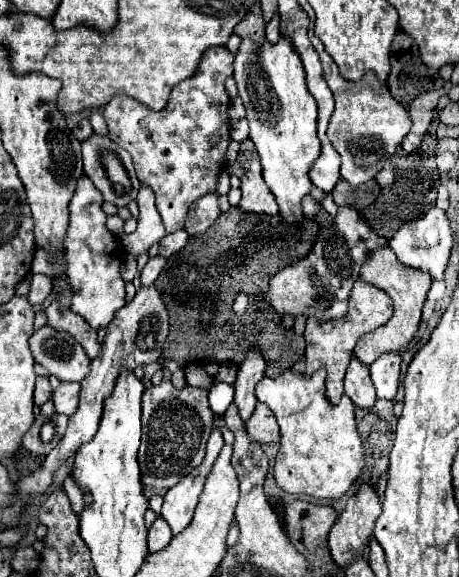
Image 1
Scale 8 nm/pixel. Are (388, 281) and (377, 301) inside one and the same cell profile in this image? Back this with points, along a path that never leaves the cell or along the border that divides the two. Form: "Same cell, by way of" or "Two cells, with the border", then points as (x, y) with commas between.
Two cells, with the border (354, 356), (354, 348), (359, 337), (384, 325), (391, 318), (394, 311), (392, 299), (386, 291), (360, 278)

